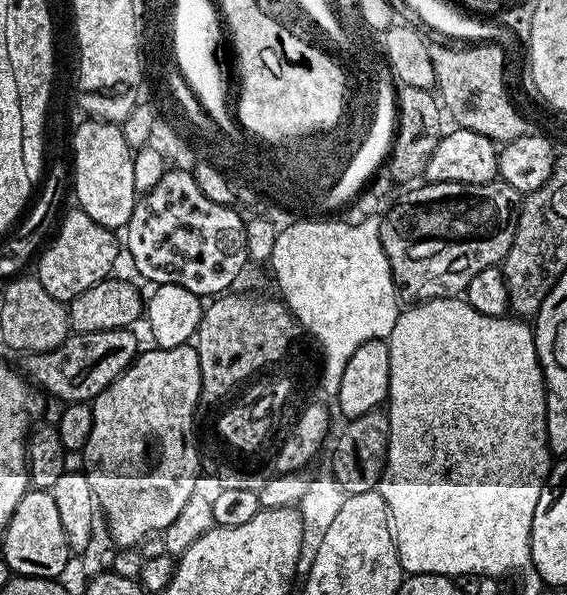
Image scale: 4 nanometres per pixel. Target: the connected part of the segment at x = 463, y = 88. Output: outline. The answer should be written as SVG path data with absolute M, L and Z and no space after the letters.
M436 43L430 44L429 54L431 55L431 67L435 67L435 79L437 80L437 84L435 86L436 96L439 98L440 104L443 106L444 112L446 114L449 113L453 116L452 124L454 126L466 129L467 131L475 131L479 135L487 135L487 139L491 139L492 141L498 143L504 143L506 141L514 141L515 139L519 139L523 135L527 135L531 131L531 125L529 125L529 121L524 117L523 114L520 113L519 110L513 106L513 101L509 98L509 93L505 90L505 53L501 50L502 46L497 43L473 43L468 47L461 47L465 49L452 49L452 44L449 43L441 43L445 45L436 45Z

